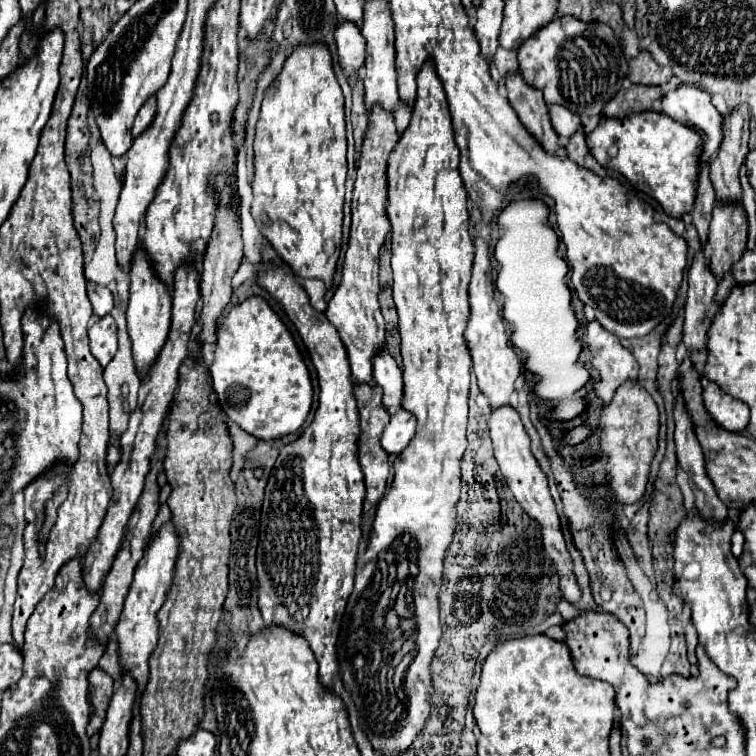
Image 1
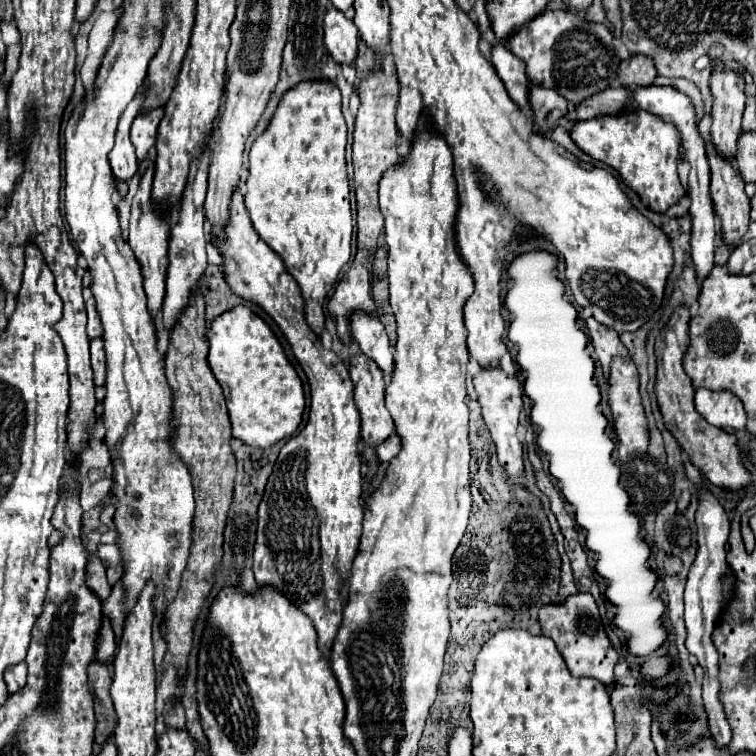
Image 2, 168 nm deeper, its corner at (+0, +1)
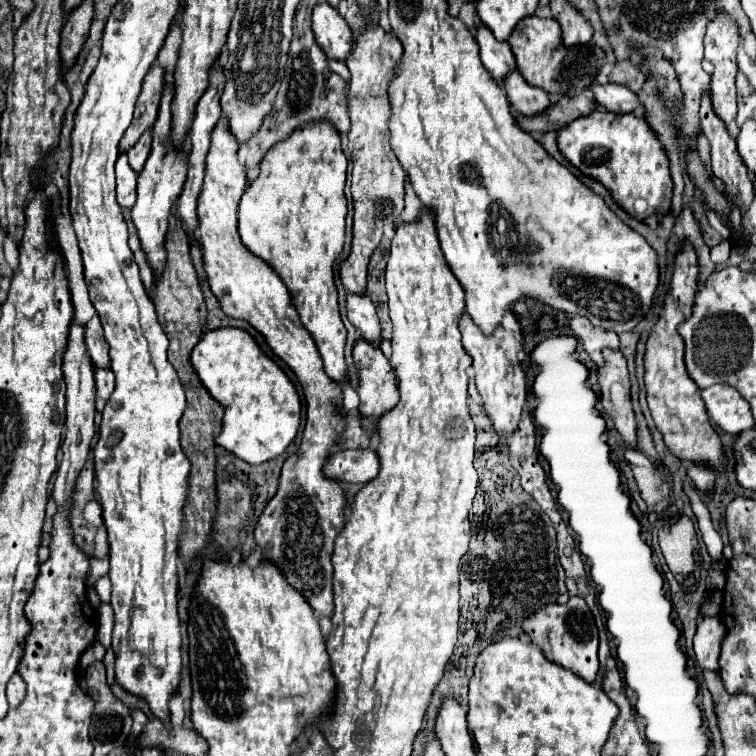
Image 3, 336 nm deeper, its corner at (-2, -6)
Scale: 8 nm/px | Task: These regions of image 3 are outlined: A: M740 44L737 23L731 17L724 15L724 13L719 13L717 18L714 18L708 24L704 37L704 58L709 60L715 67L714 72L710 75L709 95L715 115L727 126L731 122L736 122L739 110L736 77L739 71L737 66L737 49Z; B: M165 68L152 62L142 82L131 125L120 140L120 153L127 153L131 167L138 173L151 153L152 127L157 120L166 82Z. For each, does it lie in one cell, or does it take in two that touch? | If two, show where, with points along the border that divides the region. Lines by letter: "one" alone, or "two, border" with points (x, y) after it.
A: one
B: two, border (151, 129), (148, 128), (125, 152)

